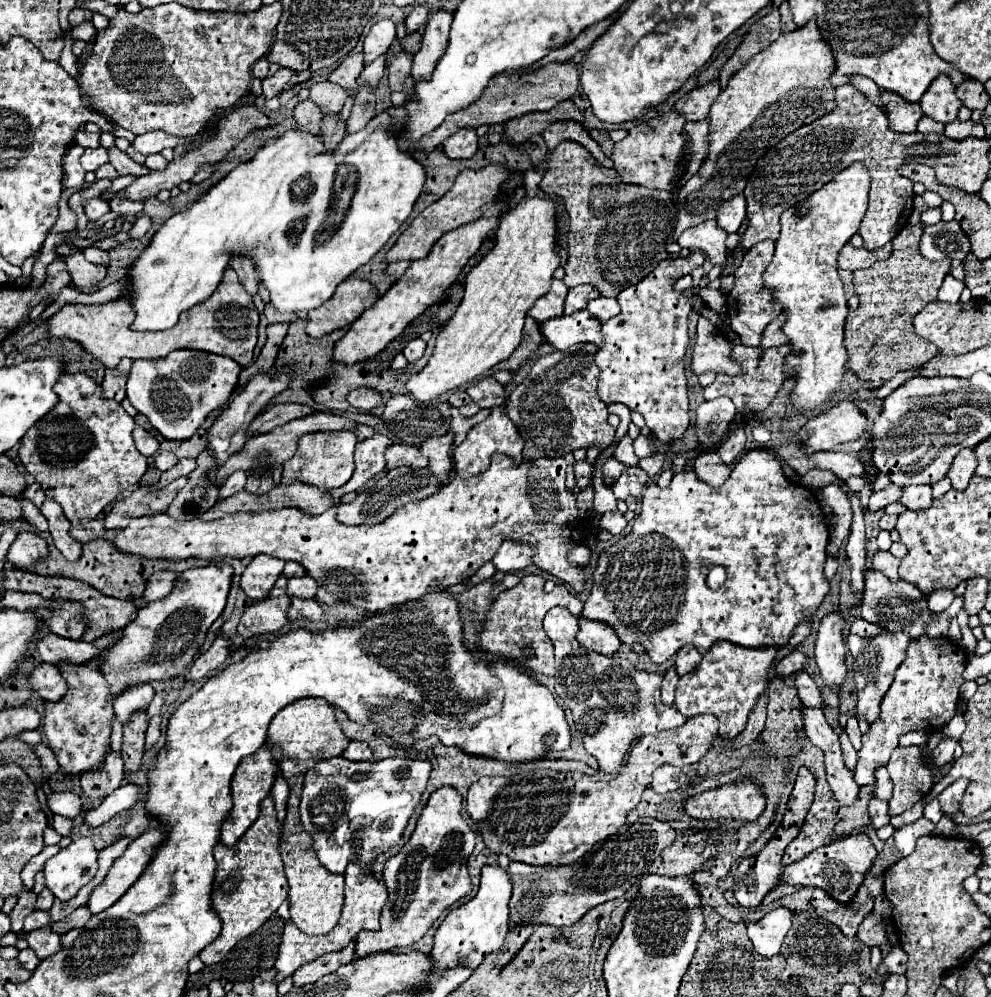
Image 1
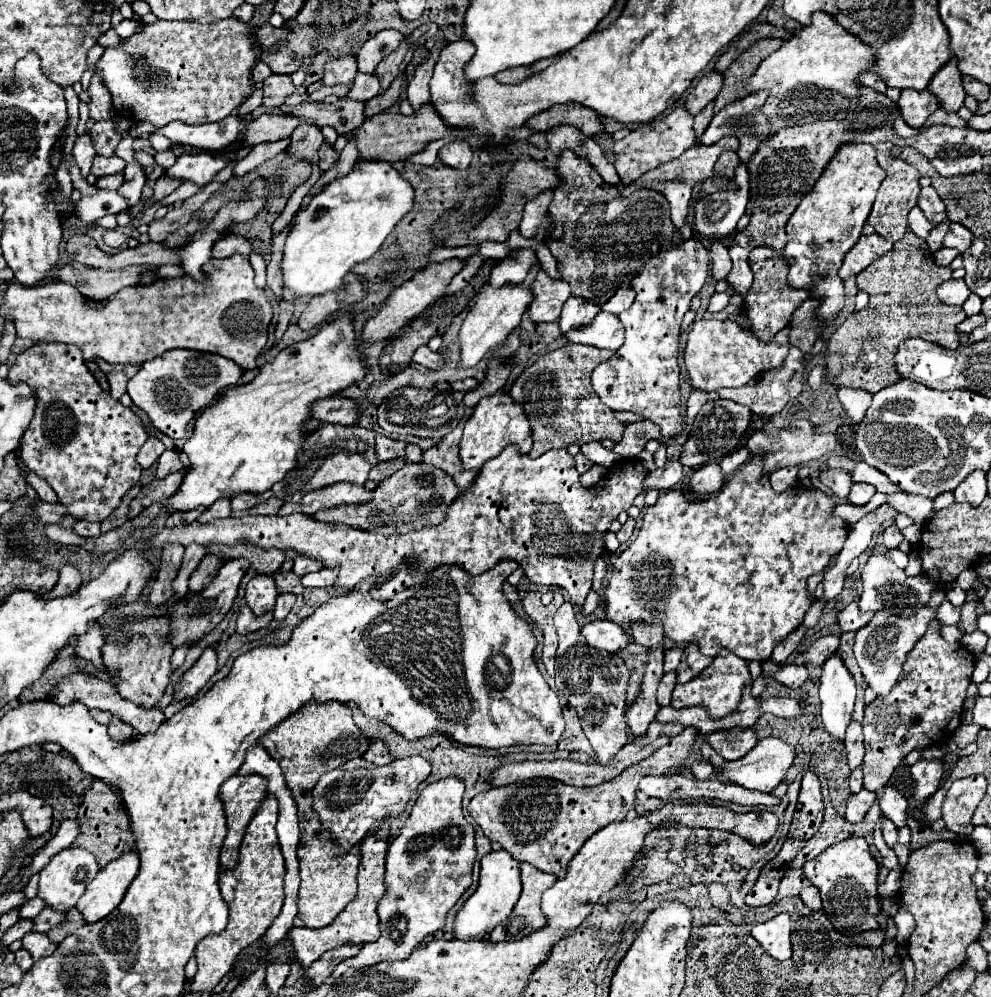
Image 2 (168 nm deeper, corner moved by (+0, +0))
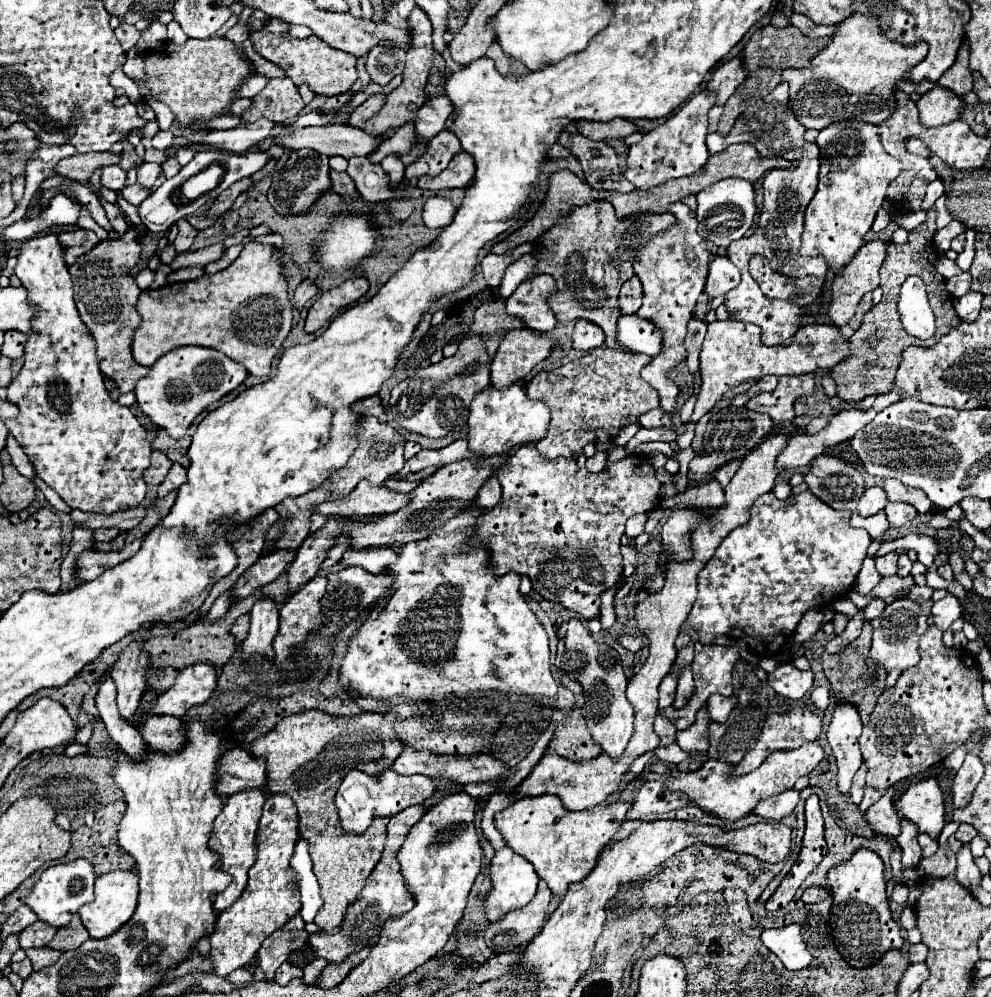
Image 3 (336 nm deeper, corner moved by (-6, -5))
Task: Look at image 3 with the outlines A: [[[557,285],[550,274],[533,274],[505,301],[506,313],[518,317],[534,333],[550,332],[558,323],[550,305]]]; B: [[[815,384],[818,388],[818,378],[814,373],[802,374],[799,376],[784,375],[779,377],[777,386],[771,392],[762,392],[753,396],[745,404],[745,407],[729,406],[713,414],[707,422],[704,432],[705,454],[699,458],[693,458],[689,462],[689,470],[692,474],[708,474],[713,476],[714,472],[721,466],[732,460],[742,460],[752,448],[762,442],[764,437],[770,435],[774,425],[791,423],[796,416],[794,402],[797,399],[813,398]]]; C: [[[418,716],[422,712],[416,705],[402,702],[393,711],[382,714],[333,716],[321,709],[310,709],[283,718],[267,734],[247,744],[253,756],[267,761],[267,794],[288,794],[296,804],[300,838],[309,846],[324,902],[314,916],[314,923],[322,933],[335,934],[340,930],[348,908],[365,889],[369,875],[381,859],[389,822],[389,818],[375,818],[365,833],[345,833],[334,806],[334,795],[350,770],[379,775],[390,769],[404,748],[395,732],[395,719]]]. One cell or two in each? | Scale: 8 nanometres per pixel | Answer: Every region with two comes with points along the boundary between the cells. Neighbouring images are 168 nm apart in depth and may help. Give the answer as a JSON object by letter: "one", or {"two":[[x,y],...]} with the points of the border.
{"A":"one","B":{"two":[[744,407],[764,413],[774,424]]},"C":"one"}

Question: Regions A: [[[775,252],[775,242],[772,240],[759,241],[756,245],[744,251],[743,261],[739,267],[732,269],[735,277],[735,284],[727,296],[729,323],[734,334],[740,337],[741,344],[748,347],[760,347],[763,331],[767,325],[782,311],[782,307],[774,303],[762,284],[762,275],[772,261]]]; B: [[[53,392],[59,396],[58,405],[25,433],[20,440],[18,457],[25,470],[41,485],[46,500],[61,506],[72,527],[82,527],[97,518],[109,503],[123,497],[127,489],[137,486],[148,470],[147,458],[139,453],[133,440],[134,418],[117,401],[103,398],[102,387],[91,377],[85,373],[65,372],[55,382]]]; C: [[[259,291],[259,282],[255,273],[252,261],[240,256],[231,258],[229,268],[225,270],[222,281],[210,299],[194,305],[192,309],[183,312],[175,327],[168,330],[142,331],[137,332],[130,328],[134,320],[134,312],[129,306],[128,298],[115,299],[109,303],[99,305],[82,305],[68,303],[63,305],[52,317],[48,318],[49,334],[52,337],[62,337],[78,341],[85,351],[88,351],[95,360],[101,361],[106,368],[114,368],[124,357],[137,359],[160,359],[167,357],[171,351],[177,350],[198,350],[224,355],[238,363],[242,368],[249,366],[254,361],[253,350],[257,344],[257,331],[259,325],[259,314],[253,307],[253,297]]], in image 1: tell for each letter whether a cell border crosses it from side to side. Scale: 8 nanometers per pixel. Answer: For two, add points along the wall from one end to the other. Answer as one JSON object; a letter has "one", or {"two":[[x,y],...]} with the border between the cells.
{"A":"one","B":"one","C":{"two":[[230,266],[240,284],[252,298]]}}

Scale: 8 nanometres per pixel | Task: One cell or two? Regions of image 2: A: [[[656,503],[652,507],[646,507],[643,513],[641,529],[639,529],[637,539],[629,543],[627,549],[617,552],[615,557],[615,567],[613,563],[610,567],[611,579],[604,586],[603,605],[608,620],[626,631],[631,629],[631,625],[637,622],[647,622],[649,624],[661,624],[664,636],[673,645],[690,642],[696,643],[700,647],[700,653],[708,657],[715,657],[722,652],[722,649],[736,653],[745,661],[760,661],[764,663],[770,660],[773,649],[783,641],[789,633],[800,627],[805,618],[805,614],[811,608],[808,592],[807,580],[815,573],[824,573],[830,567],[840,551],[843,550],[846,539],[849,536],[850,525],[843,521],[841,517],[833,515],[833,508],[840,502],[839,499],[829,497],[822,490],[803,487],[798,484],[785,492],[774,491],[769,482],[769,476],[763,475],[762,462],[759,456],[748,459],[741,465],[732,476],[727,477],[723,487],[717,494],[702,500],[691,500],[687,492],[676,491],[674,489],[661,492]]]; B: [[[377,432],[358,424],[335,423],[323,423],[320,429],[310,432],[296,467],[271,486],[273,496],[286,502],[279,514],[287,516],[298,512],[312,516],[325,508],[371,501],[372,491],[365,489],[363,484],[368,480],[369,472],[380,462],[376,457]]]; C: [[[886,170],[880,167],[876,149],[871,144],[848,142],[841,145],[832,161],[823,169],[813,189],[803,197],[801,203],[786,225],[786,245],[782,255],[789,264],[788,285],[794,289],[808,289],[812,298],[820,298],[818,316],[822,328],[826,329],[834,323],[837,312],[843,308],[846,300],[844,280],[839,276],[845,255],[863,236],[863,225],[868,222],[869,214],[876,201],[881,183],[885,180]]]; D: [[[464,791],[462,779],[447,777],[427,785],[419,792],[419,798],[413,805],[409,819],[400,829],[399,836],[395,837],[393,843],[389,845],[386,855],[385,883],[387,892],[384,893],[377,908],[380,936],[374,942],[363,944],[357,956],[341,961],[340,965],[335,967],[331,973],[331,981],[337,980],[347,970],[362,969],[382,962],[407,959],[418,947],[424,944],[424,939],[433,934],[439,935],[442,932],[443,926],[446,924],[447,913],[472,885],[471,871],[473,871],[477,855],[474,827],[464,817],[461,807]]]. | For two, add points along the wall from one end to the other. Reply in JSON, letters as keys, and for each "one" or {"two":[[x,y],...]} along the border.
{"A":"one","B":{"two":[[362,485],[355,482],[341,481],[307,492],[298,502],[286,502]]},"C":"one","D":"one"}

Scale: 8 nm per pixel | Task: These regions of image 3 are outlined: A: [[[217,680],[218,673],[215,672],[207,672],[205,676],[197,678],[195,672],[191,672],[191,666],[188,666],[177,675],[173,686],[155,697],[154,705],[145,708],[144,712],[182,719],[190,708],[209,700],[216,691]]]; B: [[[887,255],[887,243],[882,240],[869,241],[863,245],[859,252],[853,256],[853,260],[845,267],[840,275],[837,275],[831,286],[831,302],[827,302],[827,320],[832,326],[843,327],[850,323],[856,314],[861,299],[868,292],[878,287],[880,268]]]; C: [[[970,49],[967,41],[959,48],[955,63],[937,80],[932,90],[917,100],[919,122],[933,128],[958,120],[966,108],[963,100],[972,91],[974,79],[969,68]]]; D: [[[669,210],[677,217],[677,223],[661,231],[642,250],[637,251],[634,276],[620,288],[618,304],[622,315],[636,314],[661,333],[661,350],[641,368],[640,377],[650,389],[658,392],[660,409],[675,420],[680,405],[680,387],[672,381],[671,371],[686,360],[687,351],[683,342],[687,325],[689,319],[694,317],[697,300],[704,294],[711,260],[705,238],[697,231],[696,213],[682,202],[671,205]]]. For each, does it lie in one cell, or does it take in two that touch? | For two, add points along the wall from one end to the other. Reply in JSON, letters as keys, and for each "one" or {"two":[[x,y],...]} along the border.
{"A":"one","B":"one","C":{"two":[[935,85],[951,89],[962,99]]},"D":{"two":[[634,274],[640,281],[642,290],[641,304],[636,313]]}}

